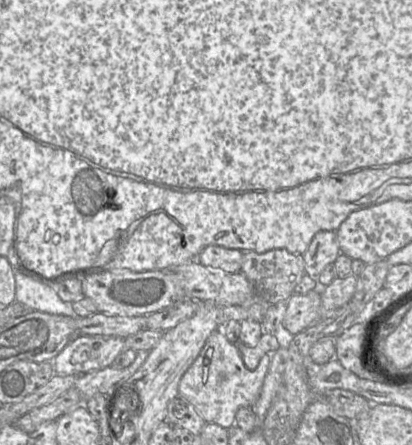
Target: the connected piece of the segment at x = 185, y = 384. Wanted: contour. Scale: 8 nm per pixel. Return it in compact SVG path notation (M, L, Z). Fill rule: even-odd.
M215 330L182 376L178 388L179 396L191 403L206 423L228 429L235 424L239 408L251 408L259 399L272 357L272 353L265 354L258 367L251 370L245 366L236 344L230 342L219 330Z

